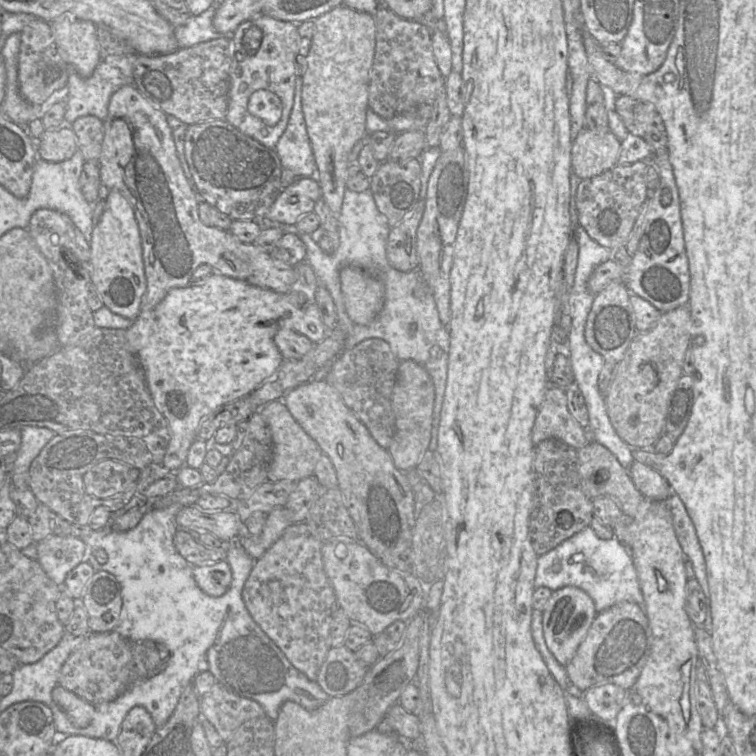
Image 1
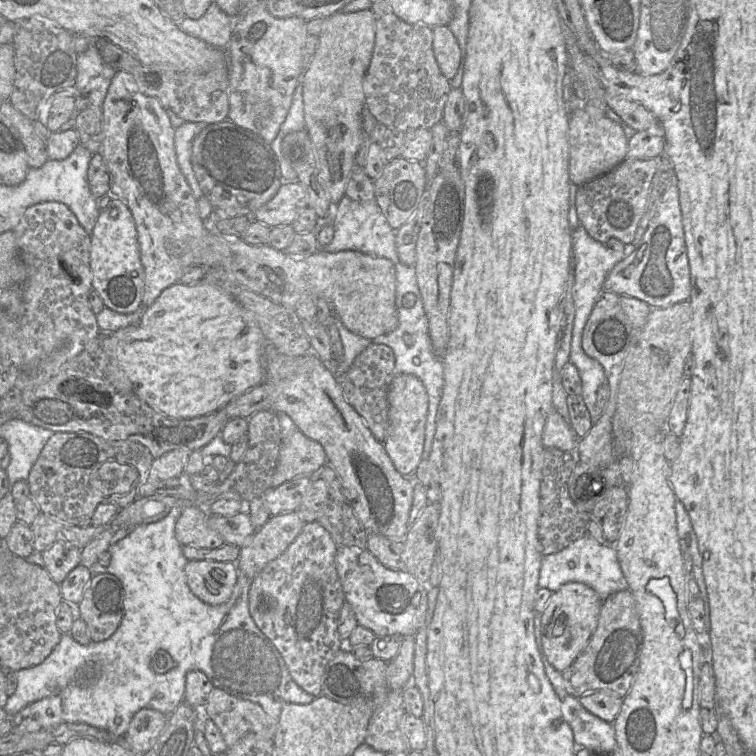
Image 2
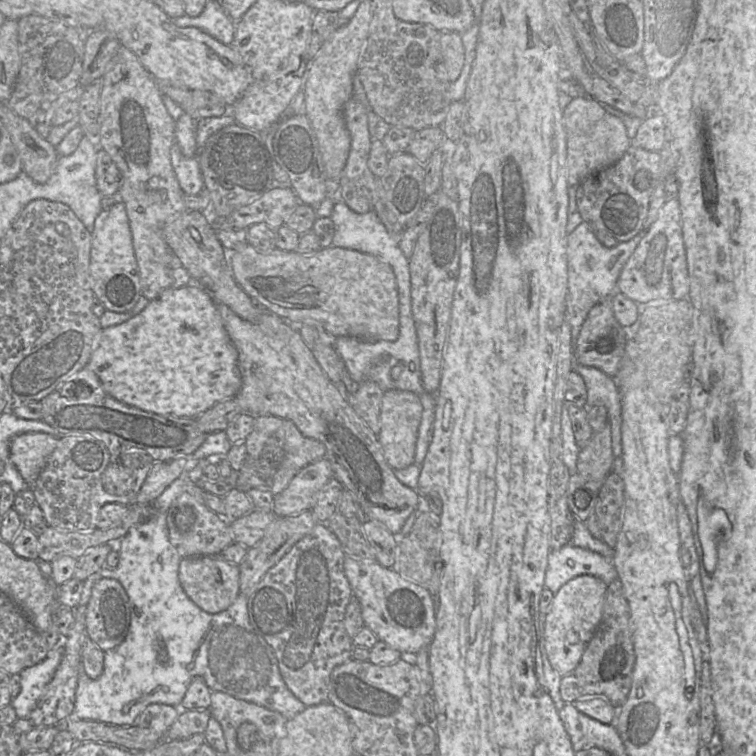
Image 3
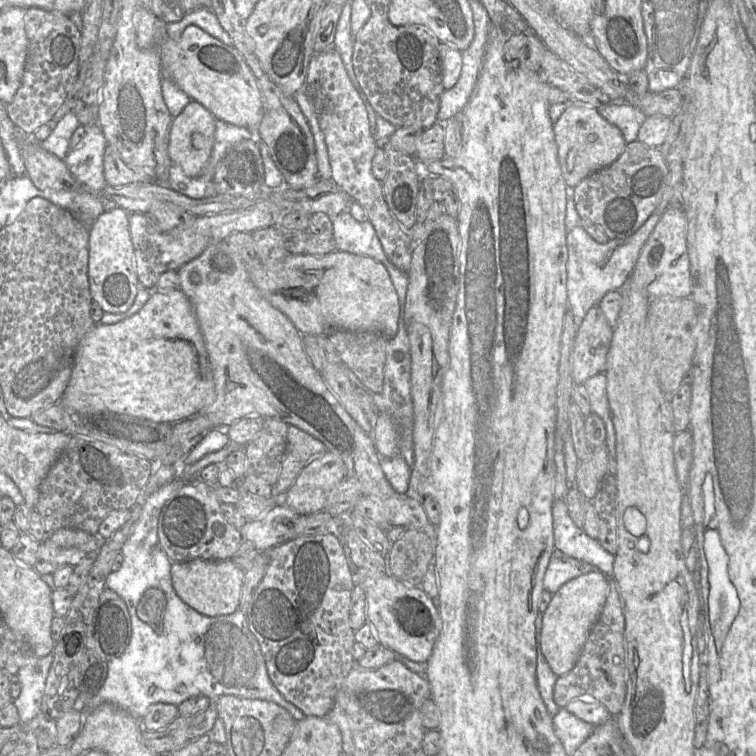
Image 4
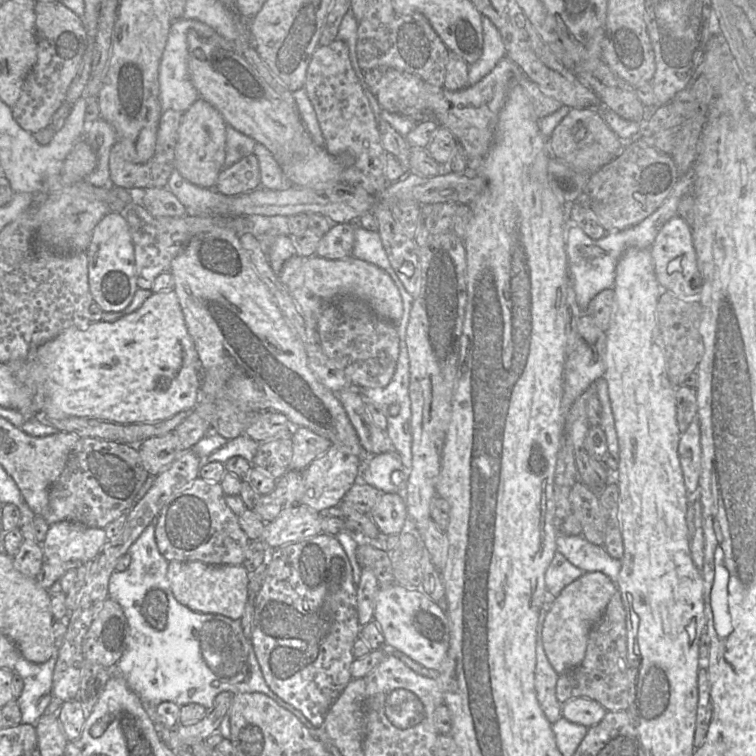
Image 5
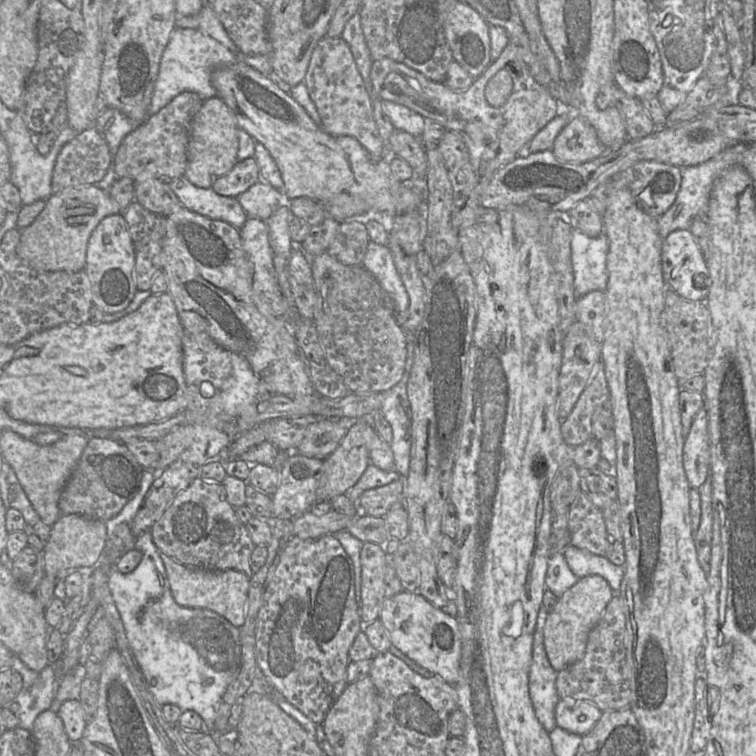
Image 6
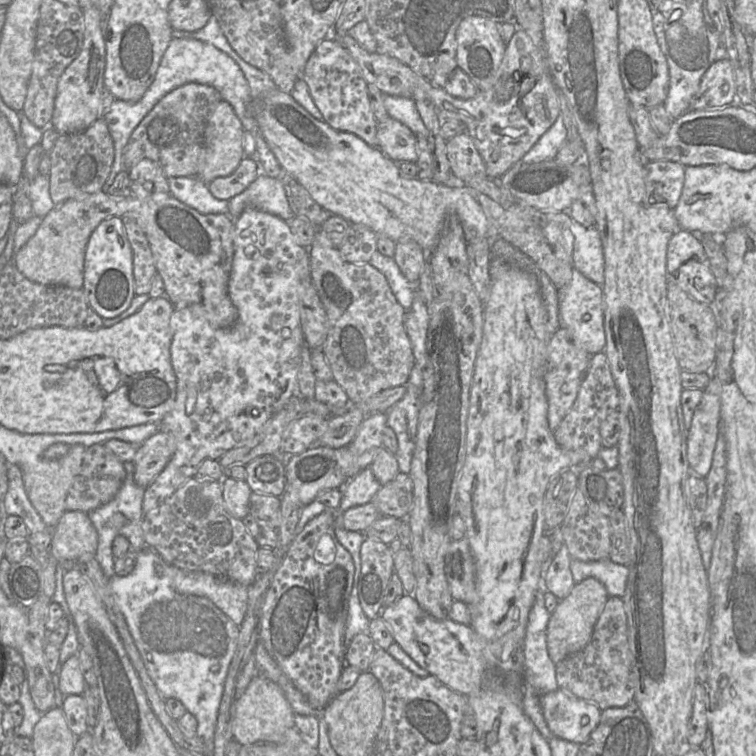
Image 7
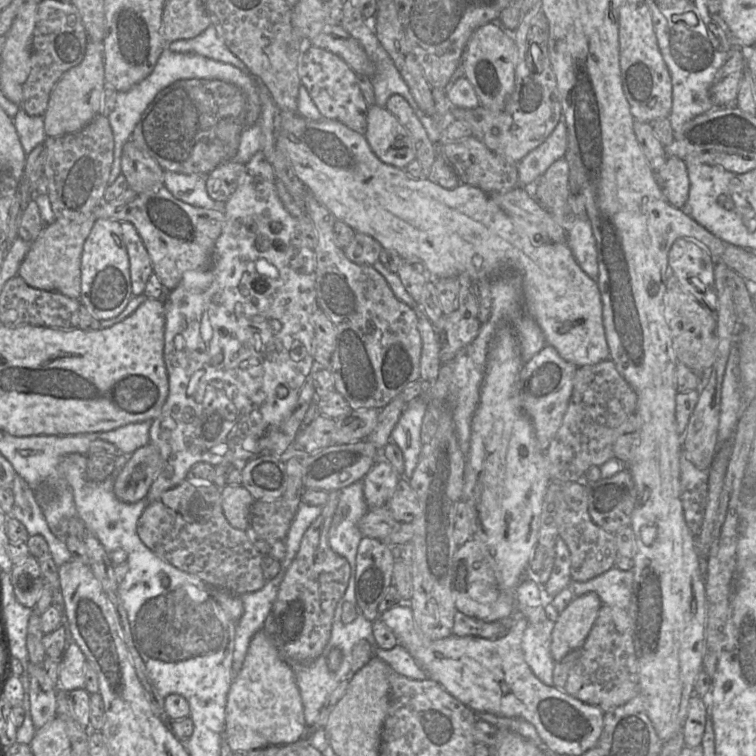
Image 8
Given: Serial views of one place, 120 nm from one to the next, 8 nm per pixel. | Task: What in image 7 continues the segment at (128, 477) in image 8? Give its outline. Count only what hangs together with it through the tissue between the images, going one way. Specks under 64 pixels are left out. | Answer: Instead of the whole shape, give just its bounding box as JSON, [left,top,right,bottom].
[133,429,175,487]

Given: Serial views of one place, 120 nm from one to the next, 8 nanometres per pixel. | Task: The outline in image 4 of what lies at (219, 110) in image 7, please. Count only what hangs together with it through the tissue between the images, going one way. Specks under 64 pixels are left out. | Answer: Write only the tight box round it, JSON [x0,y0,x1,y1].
[169,100,216,177]

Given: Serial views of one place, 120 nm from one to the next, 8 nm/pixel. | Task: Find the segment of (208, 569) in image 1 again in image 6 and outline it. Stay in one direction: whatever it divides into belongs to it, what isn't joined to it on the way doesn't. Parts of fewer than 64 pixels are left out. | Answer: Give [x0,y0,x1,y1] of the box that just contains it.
[159,550,250,628]

